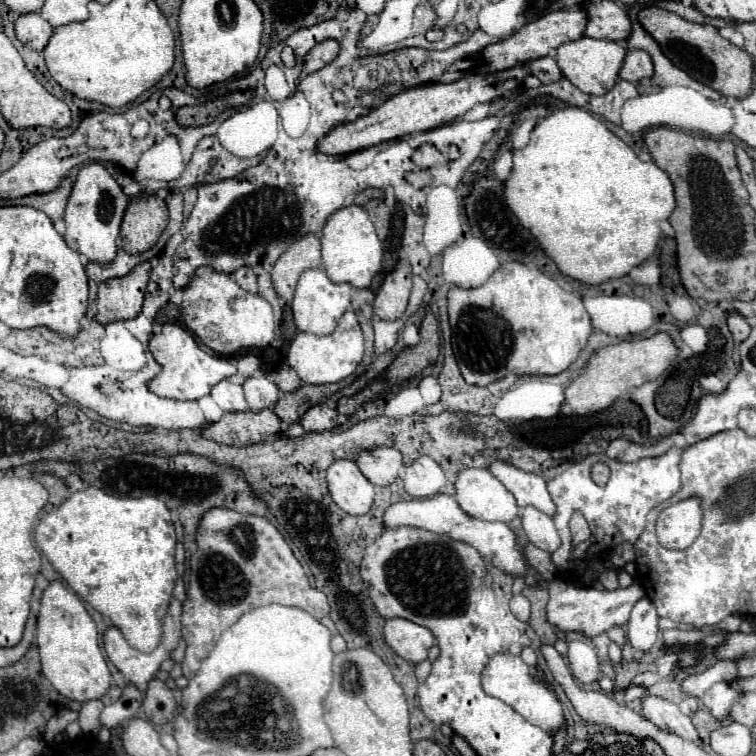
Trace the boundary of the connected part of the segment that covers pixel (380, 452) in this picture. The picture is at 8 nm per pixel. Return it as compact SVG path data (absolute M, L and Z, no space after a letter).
M376 446L362 450L356 460L360 472L376 486L388 486L398 478L398 472L404 466L402 454L390 446Z

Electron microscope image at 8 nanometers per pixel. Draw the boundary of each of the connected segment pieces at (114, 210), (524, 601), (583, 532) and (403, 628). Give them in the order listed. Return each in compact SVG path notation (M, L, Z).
M90 162L82 166L72 186L72 192L68 196L68 204L64 212L66 244L78 254L84 254L90 262L98 262L98 264L110 262L118 250L116 240L120 234L120 222L122 222L126 204L128 204L128 198L122 192L120 184L112 178L112 174L100 162Z
M518 594L518 596L512 596L510 600L510 610L512 614L520 620L520 622L530 622L530 602L524 594Z
M580 512L572 514L569 527L572 532L572 544L580 544L580 542L590 538L590 528L588 528L588 524Z
M394 618L384 626L384 640L406 662L418 664L428 658L428 650L434 646L434 636L428 628L418 626L410 620Z

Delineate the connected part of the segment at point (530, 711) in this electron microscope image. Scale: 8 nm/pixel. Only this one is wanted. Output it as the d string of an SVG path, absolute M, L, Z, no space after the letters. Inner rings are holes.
M498 654L494 656L486 668L482 670L482 688L488 696L498 698L502 702L506 702L508 706L512 706L520 716L524 716L530 724L550 732L554 736L552 742L552 750L554 754L560 754L566 746L566 722L564 722L564 712L562 712L562 704L558 702L556 694L552 690L548 690L544 686L544 674L534 668L528 666L520 660L520 656L512 656L512 654Z

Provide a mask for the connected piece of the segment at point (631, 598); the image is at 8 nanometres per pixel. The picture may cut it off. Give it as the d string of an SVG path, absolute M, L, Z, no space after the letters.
M568 580L550 582L550 602L548 602L548 622L558 626L562 632L578 632L584 636L598 636L608 632L612 626L624 626L630 618L630 612L638 600L646 594L638 582L630 588L616 590L596 590L596 588L580 588Z

